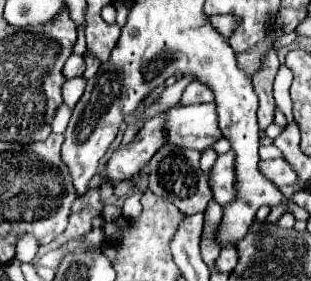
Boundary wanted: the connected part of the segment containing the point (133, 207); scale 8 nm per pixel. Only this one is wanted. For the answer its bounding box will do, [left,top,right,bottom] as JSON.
[122,189,142,217]

